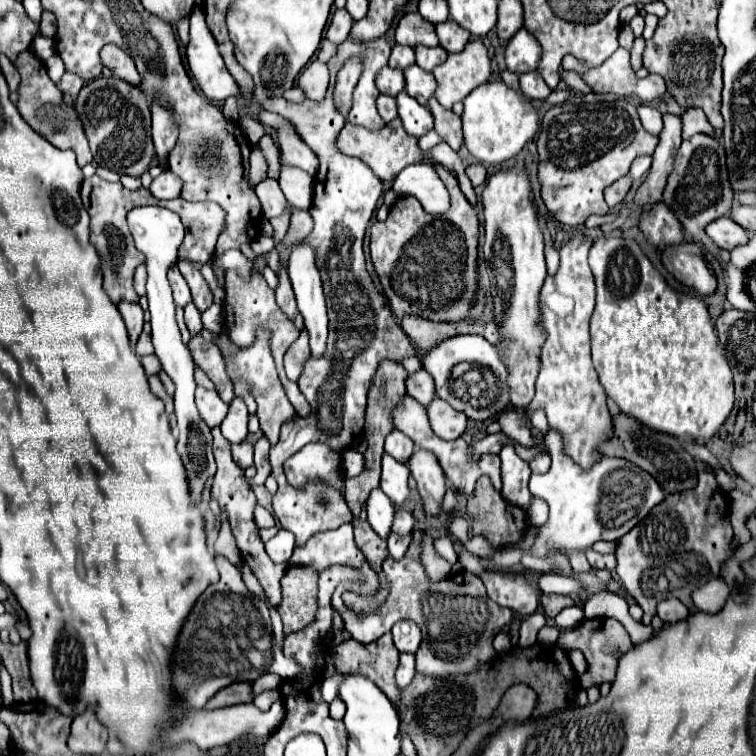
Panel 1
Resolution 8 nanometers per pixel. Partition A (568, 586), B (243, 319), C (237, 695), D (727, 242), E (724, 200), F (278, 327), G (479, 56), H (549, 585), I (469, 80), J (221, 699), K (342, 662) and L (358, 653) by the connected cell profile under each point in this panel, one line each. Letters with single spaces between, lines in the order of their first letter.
A H
B F
C J
D
E
G I
K L

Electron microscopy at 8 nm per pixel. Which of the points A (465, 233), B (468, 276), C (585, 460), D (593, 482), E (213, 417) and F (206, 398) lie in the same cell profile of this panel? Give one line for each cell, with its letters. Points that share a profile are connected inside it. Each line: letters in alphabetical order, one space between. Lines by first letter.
A B
C
D
E F

